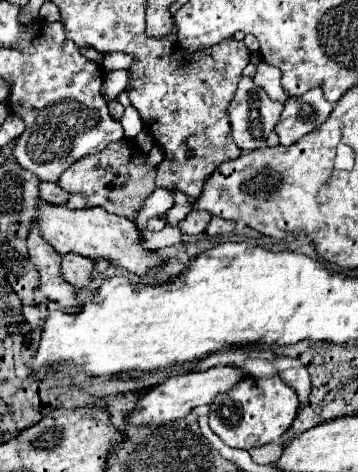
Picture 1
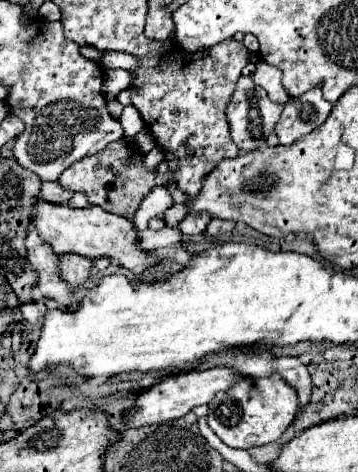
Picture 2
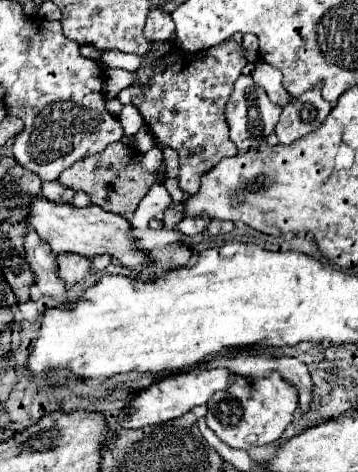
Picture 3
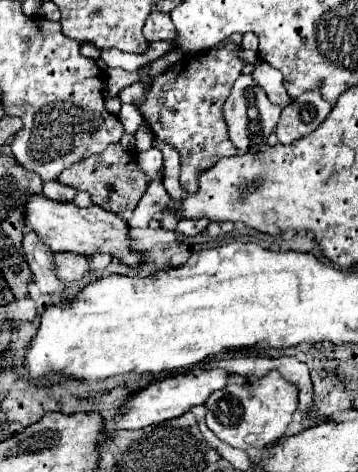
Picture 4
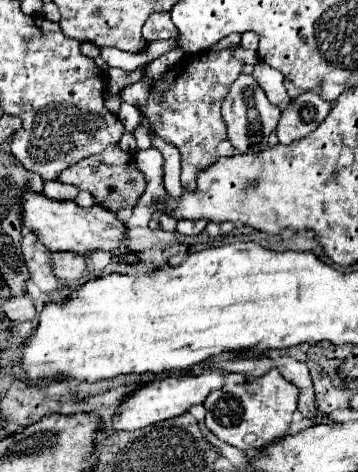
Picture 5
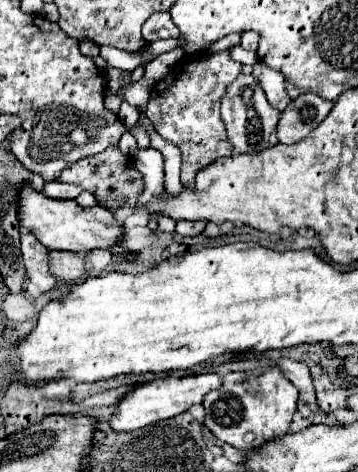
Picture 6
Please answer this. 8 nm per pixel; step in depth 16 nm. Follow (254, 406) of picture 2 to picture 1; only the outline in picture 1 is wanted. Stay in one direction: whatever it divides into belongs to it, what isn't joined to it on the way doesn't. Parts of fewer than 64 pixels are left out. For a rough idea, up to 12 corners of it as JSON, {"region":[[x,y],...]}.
{"region":[[280,376],[242,378],[210,402],[208,424],[230,448],[276,442],[296,390]]}

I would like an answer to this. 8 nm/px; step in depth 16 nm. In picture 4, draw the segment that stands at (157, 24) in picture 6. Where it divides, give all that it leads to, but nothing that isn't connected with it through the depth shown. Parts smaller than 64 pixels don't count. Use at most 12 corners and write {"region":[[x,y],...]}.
{"region":[[152,12],[144,24],[148,42],[176,38],[166,12]]}

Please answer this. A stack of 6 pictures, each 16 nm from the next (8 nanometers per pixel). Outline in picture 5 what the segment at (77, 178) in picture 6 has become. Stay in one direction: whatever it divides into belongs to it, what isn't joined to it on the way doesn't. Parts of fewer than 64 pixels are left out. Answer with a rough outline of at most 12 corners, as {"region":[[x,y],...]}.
{"region":[[108,146],[58,176],[112,212],[134,208],[144,176]]}

